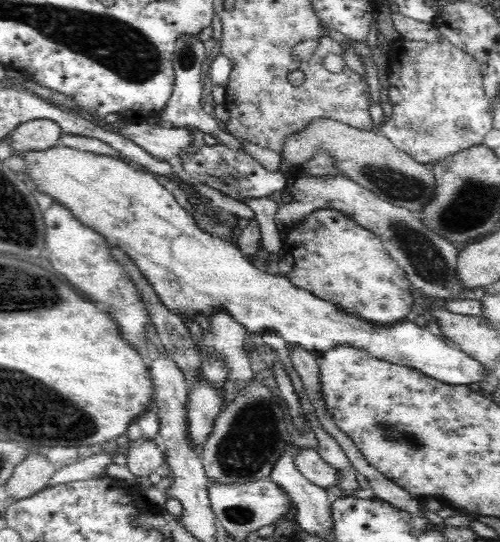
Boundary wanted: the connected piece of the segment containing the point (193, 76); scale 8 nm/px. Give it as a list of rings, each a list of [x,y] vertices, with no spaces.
[[[182,35],[175,42],[174,52],[172,53],[172,67],[175,71],[175,86],[169,103],[156,113],[158,124],[168,124],[173,128],[199,129],[204,133],[210,134],[217,142],[227,145],[229,148],[244,151],[241,141],[226,130],[217,118],[210,116],[201,107],[201,97],[203,86],[201,86],[201,66],[205,61],[205,46],[198,35]]]

